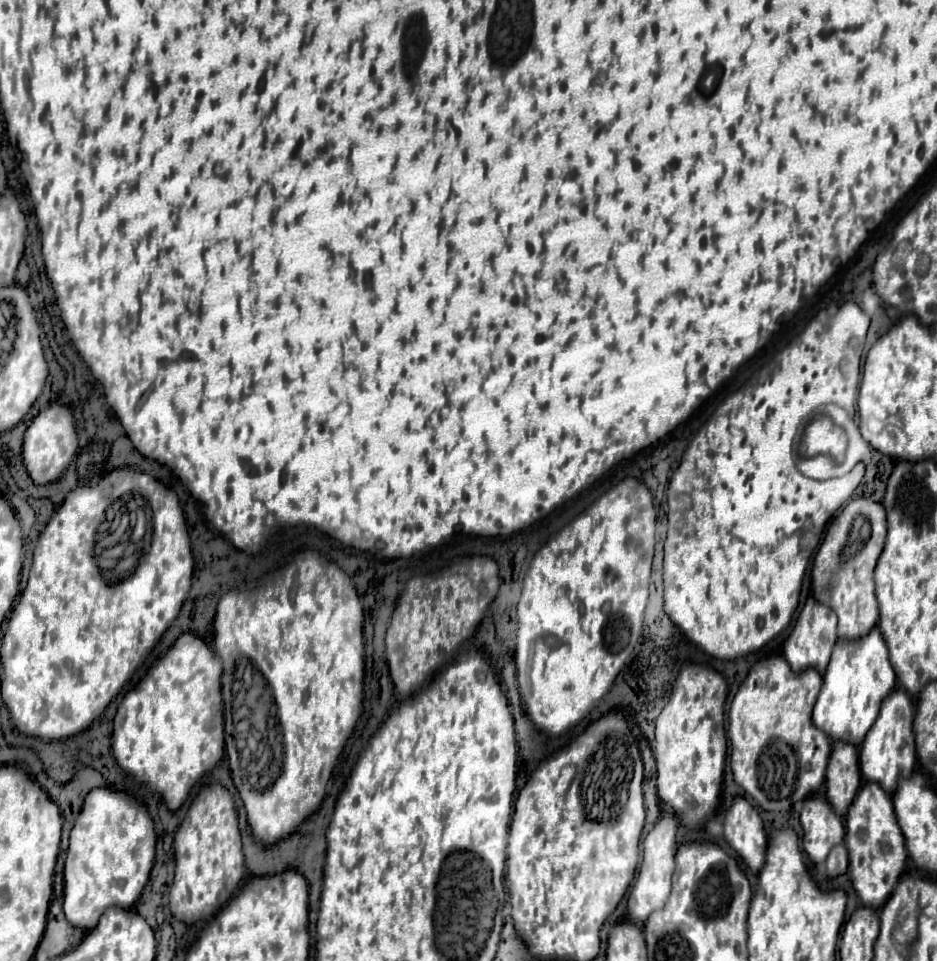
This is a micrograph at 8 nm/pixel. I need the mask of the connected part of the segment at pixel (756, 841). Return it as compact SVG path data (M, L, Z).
M734 796L724 818L724 836L750 870L758 872L762 868L768 840L758 812L746 798Z

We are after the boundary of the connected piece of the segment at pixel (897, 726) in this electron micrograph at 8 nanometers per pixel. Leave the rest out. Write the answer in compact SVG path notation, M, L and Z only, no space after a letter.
M904 688L892 690L888 698L884 698L884 706L880 706L880 718L876 718L876 726L868 730L868 738L864 738L860 746L860 768L868 782L878 782L886 792L894 792L898 780L908 778L916 768L916 742L912 734L912 718L914 718L914 700Z

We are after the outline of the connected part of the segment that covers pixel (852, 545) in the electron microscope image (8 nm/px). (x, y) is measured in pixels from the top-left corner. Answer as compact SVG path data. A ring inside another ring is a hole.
M856 498L850 500L832 520L824 542L820 546L820 550L816 552L814 558L814 566L812 566L812 588L814 588L814 596L820 604L832 608L838 616L838 636L840 638L848 638L848 640L856 640L868 634L868 630L872 626L876 626L878 622L878 610L876 610L876 590L874 590L874 582L872 582L872 574L876 568L876 560L884 548L884 540L886 540L886 512L884 506L880 502L872 502L870 498Z

